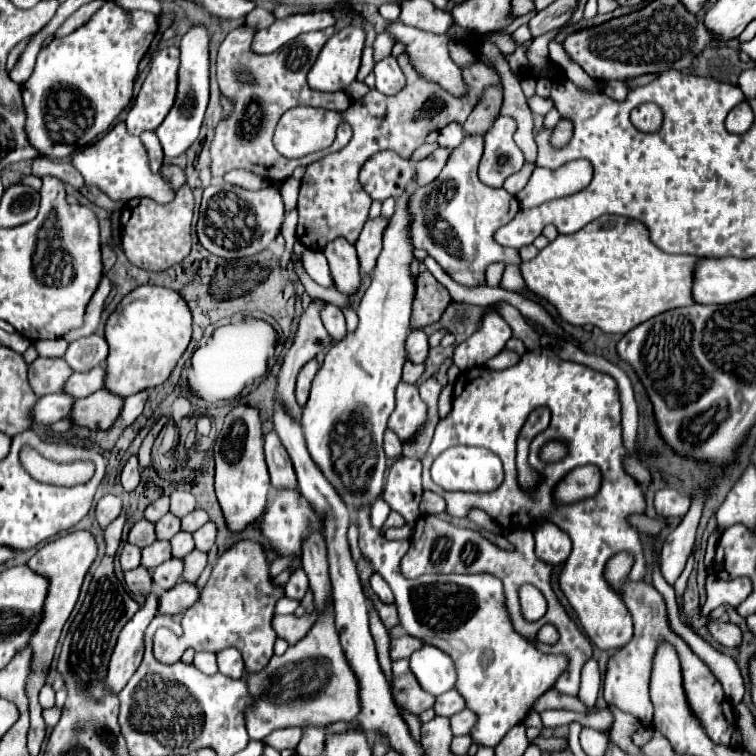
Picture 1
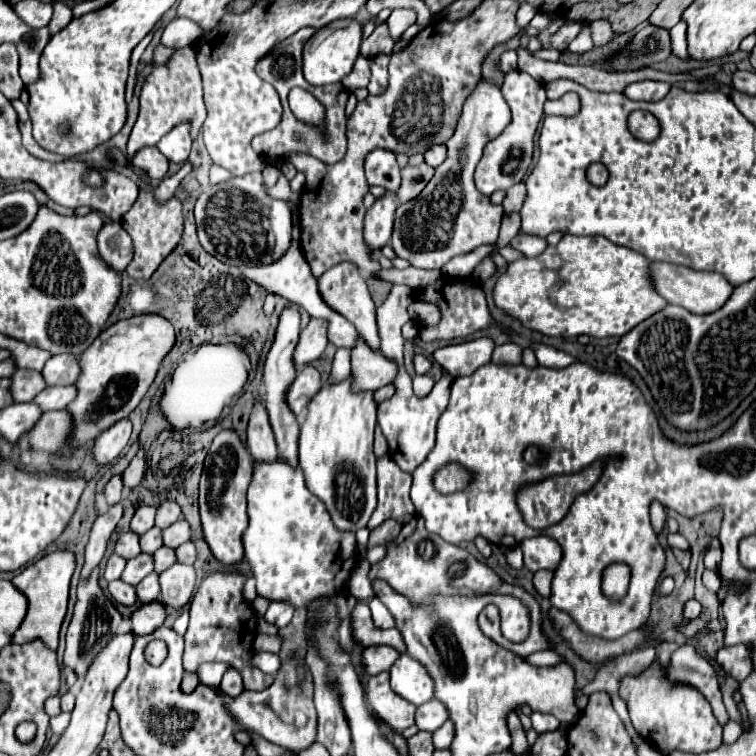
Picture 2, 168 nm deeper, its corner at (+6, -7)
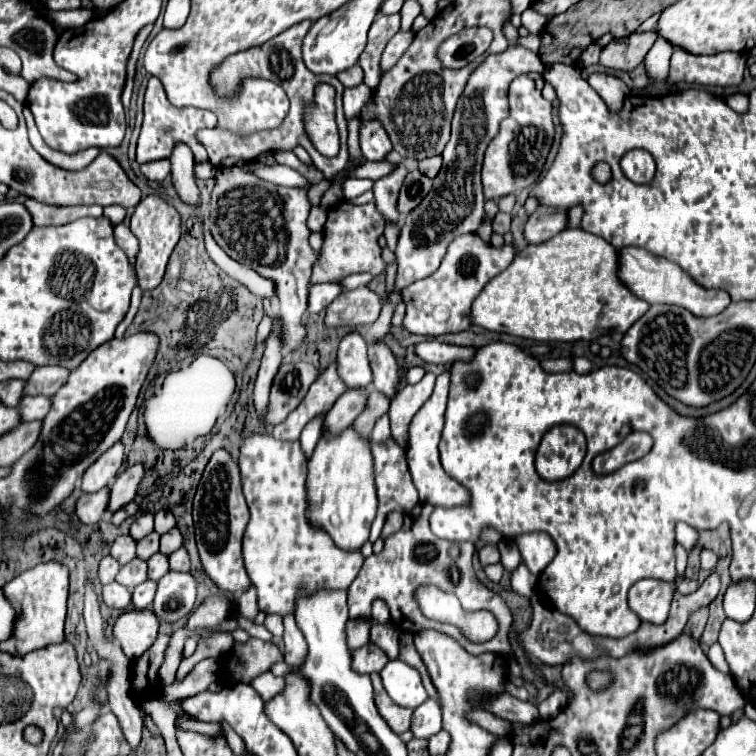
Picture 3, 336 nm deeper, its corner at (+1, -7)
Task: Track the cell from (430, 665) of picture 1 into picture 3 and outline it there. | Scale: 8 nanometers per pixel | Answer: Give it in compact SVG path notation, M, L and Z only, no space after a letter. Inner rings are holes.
M400 659L386 663L386 667L380 671L380 677L382 677L384 689L388 691L392 701L400 707L416 709L428 699L420 673Z

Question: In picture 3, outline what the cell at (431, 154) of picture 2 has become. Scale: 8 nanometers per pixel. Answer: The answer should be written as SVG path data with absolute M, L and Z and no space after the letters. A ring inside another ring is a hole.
M436 155L436 157L430 157L430 159L422 159L422 161L418 163L418 167L420 167L420 171L422 171L424 175L436 177L438 171L440 171L440 167L442 167L442 157Z

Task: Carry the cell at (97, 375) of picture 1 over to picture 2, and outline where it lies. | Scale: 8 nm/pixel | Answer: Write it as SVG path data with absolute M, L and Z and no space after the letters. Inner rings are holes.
M45 387L41 391L41 395L37 395L33 399L35 405L39 405L41 411L55 411L55 409L65 409L69 405L69 401L75 397L75 387Z

